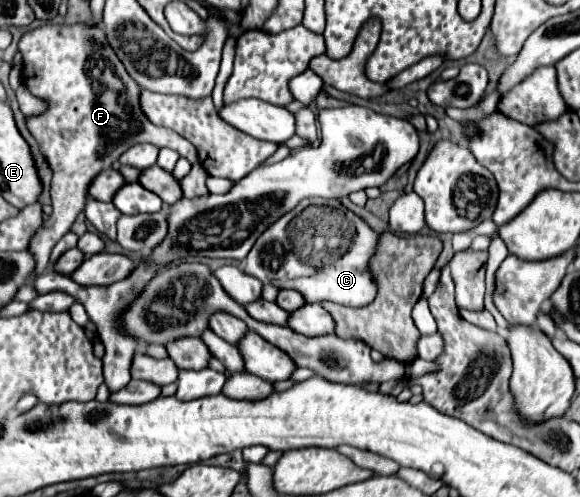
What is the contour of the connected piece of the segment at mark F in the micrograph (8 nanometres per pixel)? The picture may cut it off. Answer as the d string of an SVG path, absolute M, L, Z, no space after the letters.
M103 22L43 24L21 36L19 50L23 56L23 86L27 86L33 96L51 102L45 114L27 118L27 128L37 138L41 152L53 170L53 214L45 220L43 228L37 230L29 244L35 260L39 262L37 274L41 274L47 268L55 242L71 230L79 212L83 212L93 178L111 168L127 148L149 142L157 148L165 146L177 150L191 164L197 162L197 150L183 136L151 124L143 114L139 104L141 88L127 74L123 62L109 46Z

